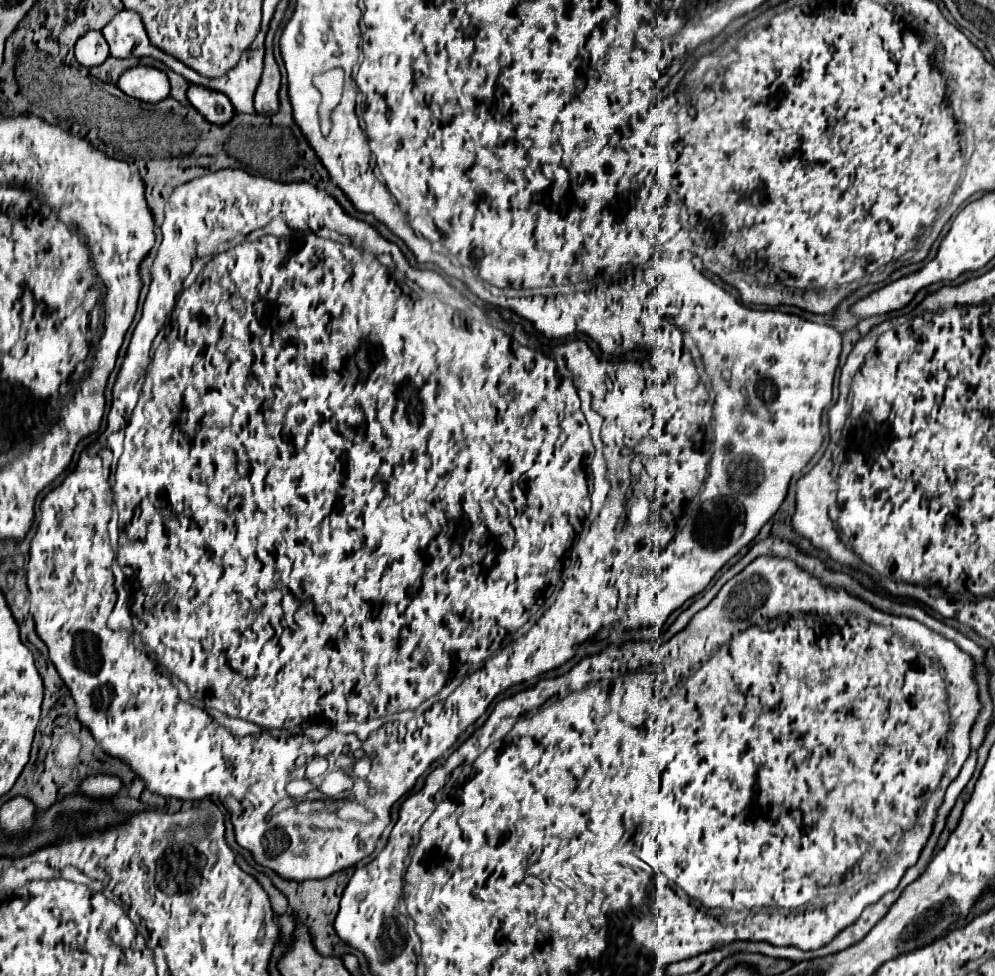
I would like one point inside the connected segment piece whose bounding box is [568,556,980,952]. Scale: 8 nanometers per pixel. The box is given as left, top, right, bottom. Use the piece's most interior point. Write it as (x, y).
(820, 726)

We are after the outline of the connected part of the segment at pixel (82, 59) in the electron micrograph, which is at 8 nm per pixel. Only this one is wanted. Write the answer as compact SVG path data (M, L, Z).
M88 32L88 34L84 34L76 42L74 54L76 54L76 60L82 66L86 66L86 68L102 64L110 56L108 54L108 44L106 44L102 32Z

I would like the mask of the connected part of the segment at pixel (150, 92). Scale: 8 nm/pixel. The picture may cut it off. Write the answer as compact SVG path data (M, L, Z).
M136 66L126 70L116 86L126 94L142 102L160 102L170 96L170 82L164 72L150 66Z

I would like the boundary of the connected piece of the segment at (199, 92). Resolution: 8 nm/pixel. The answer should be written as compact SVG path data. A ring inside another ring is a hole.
M190 84L186 96L188 96L188 102L206 120L210 120L214 124L226 124L234 116L230 100L224 94L220 94L220 92L212 92L208 88L200 88L196 84Z

